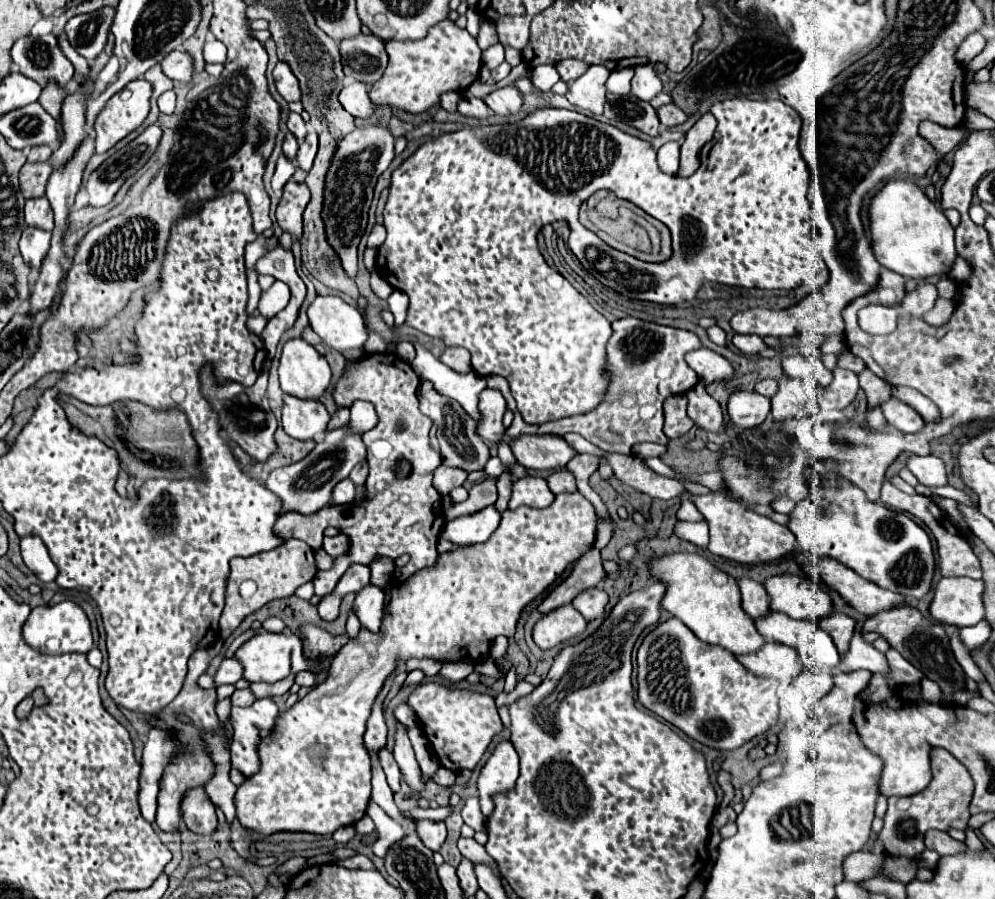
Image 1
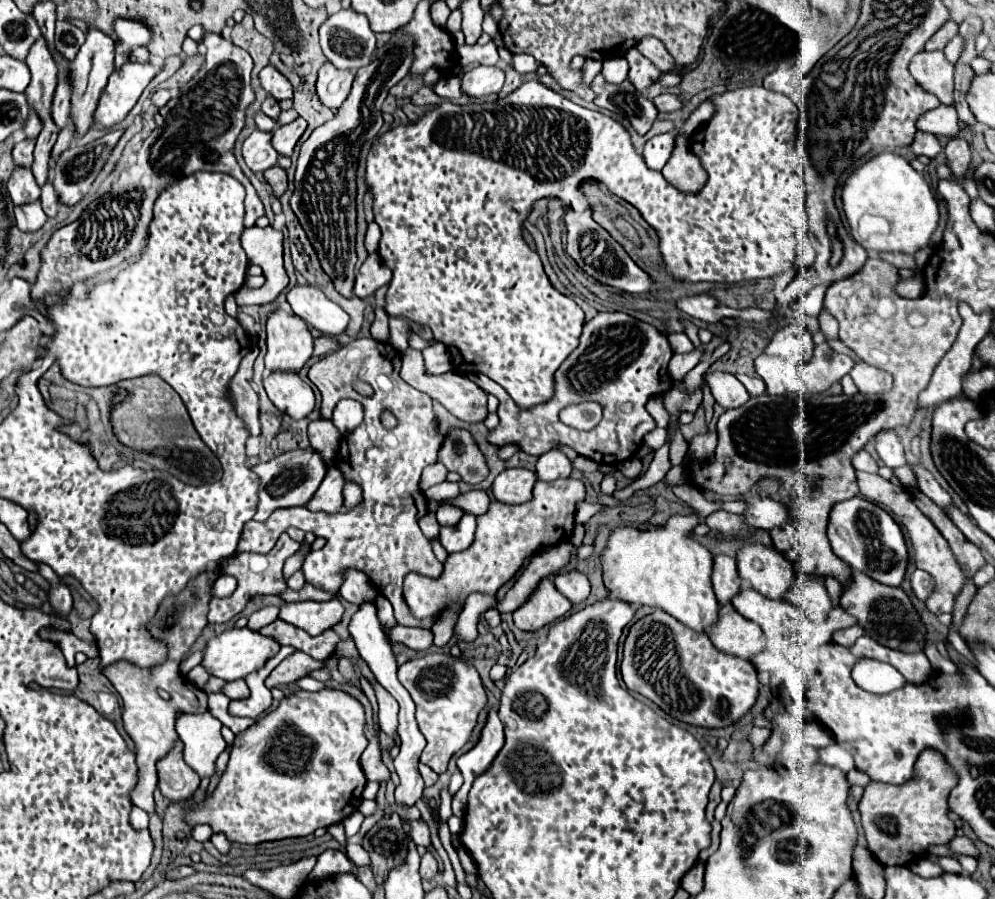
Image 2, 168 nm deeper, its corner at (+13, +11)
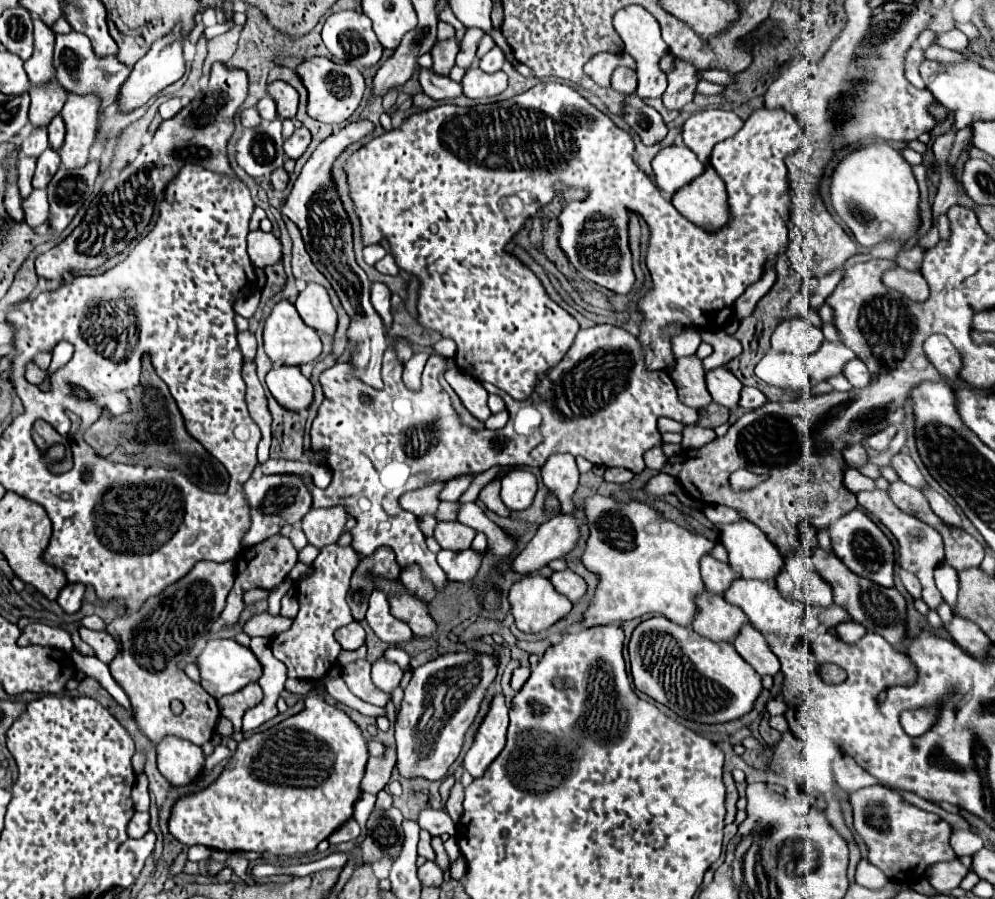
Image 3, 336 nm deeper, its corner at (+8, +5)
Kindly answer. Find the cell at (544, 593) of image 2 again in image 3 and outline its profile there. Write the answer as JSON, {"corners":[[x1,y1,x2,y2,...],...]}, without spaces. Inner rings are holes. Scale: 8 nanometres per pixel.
{"corners":[[527,575,513,583,507,599,515,625,523,633,537,633,551,627,573,607,565,595,555,591,549,579,539,575]]}

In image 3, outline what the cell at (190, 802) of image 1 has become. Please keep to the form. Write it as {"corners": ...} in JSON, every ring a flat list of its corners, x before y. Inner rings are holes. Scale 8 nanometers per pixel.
{"corners":[[165,737,165,741,155,745,155,749,159,771,171,785,187,785,205,765,201,747,181,737]]}

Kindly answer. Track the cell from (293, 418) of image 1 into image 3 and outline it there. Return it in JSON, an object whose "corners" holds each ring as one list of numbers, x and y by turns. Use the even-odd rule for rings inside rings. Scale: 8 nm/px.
{"corners":[[273,367,267,373,267,387,277,403,289,411,303,411,313,401,313,385,301,375,299,367]]}

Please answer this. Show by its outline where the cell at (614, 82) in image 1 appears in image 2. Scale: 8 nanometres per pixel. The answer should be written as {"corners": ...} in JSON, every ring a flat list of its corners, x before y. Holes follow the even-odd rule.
{"corners":[[612,57,604,61,602,75,608,83,622,83,628,75,628,61,624,57]]}

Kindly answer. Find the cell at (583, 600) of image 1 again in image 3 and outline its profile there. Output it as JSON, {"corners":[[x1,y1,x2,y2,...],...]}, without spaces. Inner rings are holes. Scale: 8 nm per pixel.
{"corners":[[569,569,559,571,559,573,553,573,553,575,549,577,549,581,551,581,553,587,555,587,561,595,565,595,571,603,579,601,579,599,585,595,585,589,587,589,585,581,583,581,577,573,573,573,573,571,569,571]]}

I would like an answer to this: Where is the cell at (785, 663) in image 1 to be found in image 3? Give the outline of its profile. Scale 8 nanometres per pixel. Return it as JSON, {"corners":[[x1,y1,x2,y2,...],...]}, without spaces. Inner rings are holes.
{"corners":[[703,591,695,597,695,603,697,615,693,619,693,629,711,641,731,643,747,623,747,615,735,605,729,605,721,595]]}

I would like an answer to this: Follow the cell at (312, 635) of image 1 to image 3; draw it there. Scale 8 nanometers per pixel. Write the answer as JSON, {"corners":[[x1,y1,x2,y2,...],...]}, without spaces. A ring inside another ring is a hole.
{"corners":[[325,545,321,549,321,553,317,555,317,559,313,561,313,573,307,577,307,579,301,579,295,583,295,589,299,589,297,593,297,601,299,601,299,613,297,617,293,619,293,625,289,631,285,633,279,633,277,637,271,639,273,643,273,655,283,661,287,665,287,677,295,677,295,679,309,679,309,681,319,681,323,679,331,667,337,663,337,655,341,651,341,645,335,641,333,633,351,623,351,615,347,615,347,609,345,609,345,593,347,593,347,587,349,587,349,579,351,579,351,573,355,571,355,567,359,565,361,557,359,553,353,551,353,547,341,547,341,545]]}

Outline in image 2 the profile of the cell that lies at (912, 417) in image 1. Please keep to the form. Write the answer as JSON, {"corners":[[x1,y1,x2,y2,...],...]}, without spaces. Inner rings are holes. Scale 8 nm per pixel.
{"corners":[[856,363,852,369,852,379,860,393,864,395,876,395,892,389,892,377,886,371,880,371,876,367,870,367,866,363]]}

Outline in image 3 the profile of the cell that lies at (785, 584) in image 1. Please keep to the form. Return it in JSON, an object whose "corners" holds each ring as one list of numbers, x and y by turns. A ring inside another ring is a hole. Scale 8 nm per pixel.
{"corners":[[745,519,745,521,735,521,733,525,715,525,715,529,719,533,719,543,729,553,731,567,737,569,741,573,741,577,773,581,777,577,777,573,783,569,783,557,781,557,779,549,751,521]]}

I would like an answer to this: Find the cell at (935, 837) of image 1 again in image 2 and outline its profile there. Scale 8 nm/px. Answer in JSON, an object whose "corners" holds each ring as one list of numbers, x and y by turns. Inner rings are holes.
{"corners":[[954,837,950,843,948,843,952,855,972,855,972,857,978,857,978,851,974,847,974,843,968,839,968,837]]}

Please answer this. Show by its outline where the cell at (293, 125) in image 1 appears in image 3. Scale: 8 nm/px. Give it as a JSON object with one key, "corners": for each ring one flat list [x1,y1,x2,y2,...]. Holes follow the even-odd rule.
{"corners":[[265,95,265,97,257,103,257,111,259,111,259,115,261,115,265,121,273,121,273,119,277,117,275,101,273,101,269,95]]}

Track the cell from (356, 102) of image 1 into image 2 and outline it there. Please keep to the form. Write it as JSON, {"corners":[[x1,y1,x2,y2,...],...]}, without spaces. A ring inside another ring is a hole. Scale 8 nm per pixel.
{"corners":[[326,63,320,69,316,83,316,93,320,101,330,109,338,109,346,101,348,91,352,89,352,79,352,71,340,71,332,63]]}

